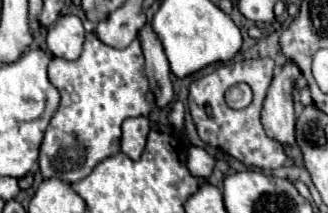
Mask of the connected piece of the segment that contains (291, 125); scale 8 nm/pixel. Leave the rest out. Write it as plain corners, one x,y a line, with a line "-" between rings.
289,62
273,78
265,104
261,110
261,124
269,138
281,142
283,146
295,146
295,112
293,112
293,86
295,76
301,70
297,64

